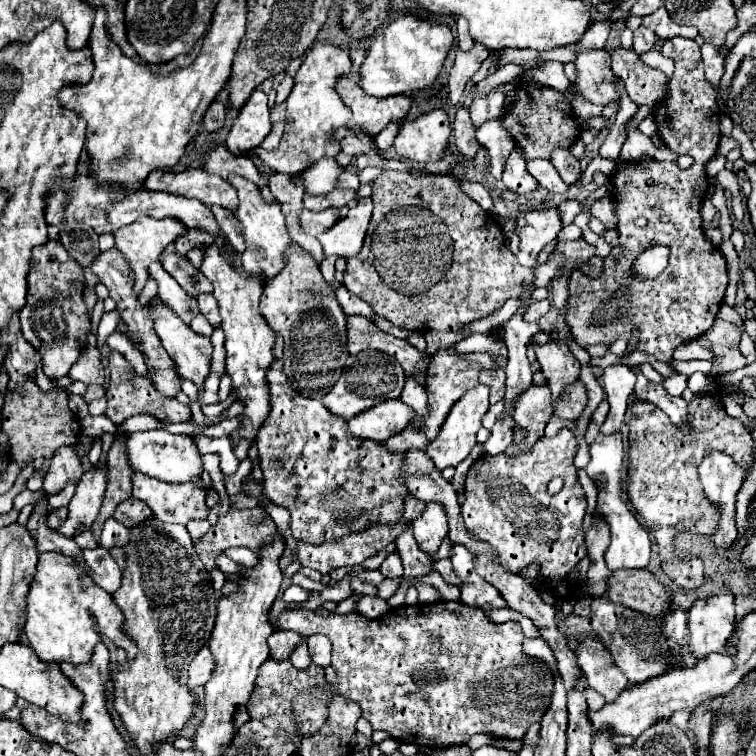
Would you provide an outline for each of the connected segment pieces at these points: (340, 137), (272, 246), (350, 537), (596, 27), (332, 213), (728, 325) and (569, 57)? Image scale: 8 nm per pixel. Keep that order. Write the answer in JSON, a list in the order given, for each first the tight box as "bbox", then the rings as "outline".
[{"bbox":[336,130,374,158],"outline":[[[340,130],[336,134],[336,140],[340,142],[340,150],[346,152],[348,156],[356,158],[360,154],[368,154],[374,148],[374,140],[368,134],[362,132],[348,132],[348,130]]]},{"bbox":[228,174,290,276],"outline":[[[236,174],[228,176],[228,182],[238,190],[238,208],[232,212],[236,216],[236,220],[244,226],[244,252],[236,252],[236,260],[242,264],[242,270],[248,274],[264,274],[264,276],[272,276],[280,272],[280,266],[284,266],[284,250],[290,244],[290,236],[286,232],[286,224],[284,224],[284,214],[280,210],[280,202],[266,202],[260,188]]]},{"bbox":[292,522,404,574],"outline":[[[396,522],[396,524],[374,524],[374,526],[366,528],[360,534],[346,534],[342,538],[332,538],[328,542],[318,544],[318,546],[298,540],[296,542],[296,548],[292,552],[292,558],[298,560],[302,566],[312,568],[312,570],[318,570],[322,574],[328,574],[330,570],[342,568],[342,566],[358,566],[366,558],[374,556],[376,552],[380,552],[382,548],[386,548],[388,544],[392,544],[396,540],[396,534],[400,534],[400,526],[404,526],[404,524],[402,522]]]},{"bbox":[578,20,610,48],"outline":[[[596,20],[584,34],[584,38],[578,42],[580,48],[604,48],[606,38],[610,32],[610,20]]]},{"bbox":[300,208,338,236],"outline":[[[326,208],[320,212],[312,212],[312,210],[302,210],[300,212],[300,226],[304,228],[306,234],[310,236],[318,236],[324,230],[328,230],[328,226],[332,226],[332,222],[338,220],[338,212],[336,208]]]},{"bbox":[706,318,746,378],"outline":[[[720,318],[712,324],[712,330],[706,332],[706,338],[712,344],[710,350],[716,354],[710,378],[746,366],[746,358],[738,350],[740,334],[742,332],[732,322],[724,322]]]},{"bbox":[538,46,574,62],"outline":[[[562,46],[562,48],[554,48],[554,50],[542,50],[538,52],[540,60],[542,62],[550,62],[550,60],[556,60],[556,62],[572,62],[574,60],[574,48],[568,48],[568,46]]]}]

